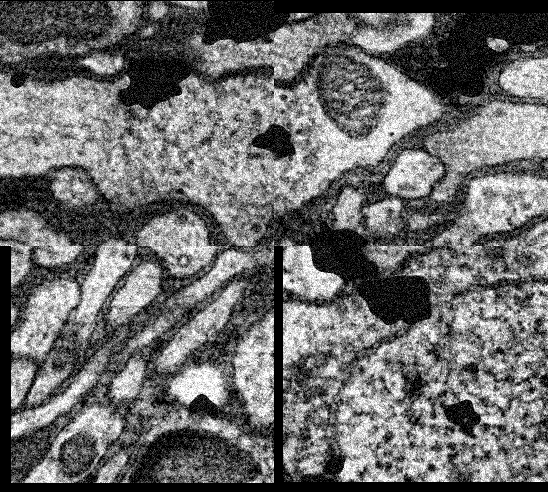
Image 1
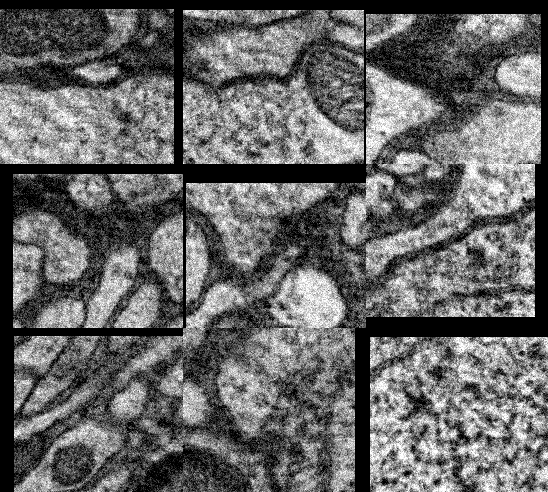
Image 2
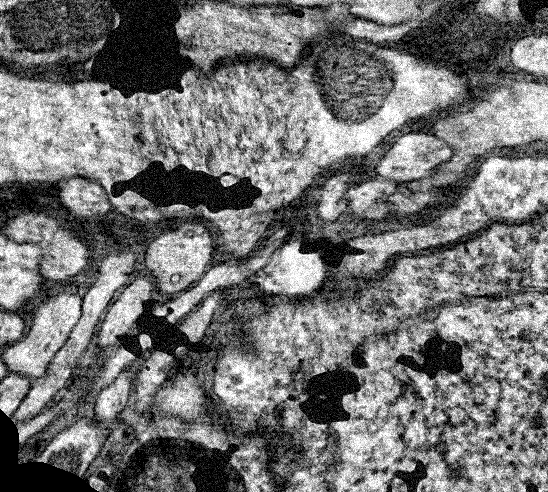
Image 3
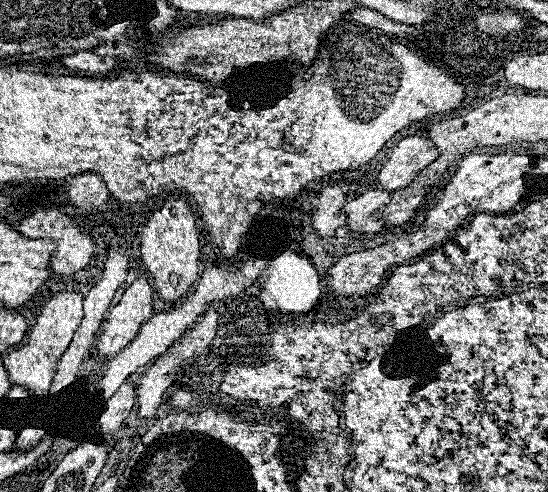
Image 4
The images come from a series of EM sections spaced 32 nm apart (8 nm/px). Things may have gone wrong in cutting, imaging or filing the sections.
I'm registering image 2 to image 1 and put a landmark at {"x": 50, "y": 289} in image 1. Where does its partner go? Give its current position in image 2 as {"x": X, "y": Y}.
{"x": 57, "y": 306}

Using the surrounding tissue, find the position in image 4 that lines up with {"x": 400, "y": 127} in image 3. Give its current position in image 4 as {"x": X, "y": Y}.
{"x": 401, "y": 129}

